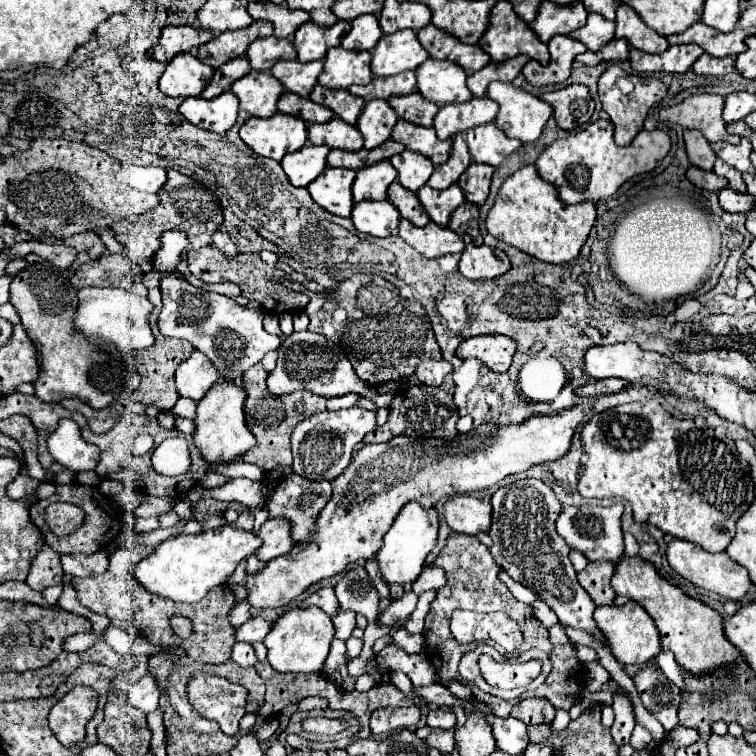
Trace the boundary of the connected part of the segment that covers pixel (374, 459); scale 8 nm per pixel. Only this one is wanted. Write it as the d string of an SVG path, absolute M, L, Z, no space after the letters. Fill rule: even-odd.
M587 402L551 416L537 414L521 424L503 424L493 434L491 424L483 424L467 434L457 434L451 442L399 434L389 442L365 444L355 452L347 470L331 482L333 496L317 516L311 538L301 542L303 548L295 544L289 554L269 560L261 572L247 576L247 602L253 608L287 606L311 584L343 572L361 558L373 558L395 516L411 500L417 500L423 508L433 508L441 498L485 490L509 474L563 458L569 452L577 426L591 412L593 402Z

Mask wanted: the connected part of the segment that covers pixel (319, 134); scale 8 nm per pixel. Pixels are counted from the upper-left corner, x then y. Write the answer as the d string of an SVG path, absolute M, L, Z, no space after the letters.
M333 118L323 124L309 126L309 140L319 146L325 144L329 148L343 148L343 150L359 150L363 148L363 136L359 130L341 118Z

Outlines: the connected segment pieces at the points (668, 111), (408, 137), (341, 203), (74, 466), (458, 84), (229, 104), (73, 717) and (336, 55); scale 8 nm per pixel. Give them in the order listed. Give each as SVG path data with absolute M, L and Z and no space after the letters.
M699 94L699 96L689 96L677 106L663 108L659 112L661 120L675 122L683 128L695 128L701 130L703 136L709 142L729 142L729 144L739 144L739 136L729 134L725 130L725 120L721 118L725 98L717 94Z
M399 120L395 124L391 138L405 144L405 148L409 148L413 152L427 156L429 160L433 160L435 166L443 164L449 158L449 150L453 144L451 138L439 140L435 134L435 128L421 128L411 122L403 122L403 120Z
M327 168L311 186L307 186L311 198L335 216L351 216L353 194L351 186L355 182L355 172L347 168Z
M73 420L59 422L57 430L53 430L47 438L47 448L59 464L71 468L73 472L93 470L99 462L99 448L81 438L79 426Z
M429 58L417 70L417 90L437 106L467 102L471 100L471 90L467 90L467 72L455 62Z
M223 92L213 100L203 100L201 96L187 98L179 106L179 112L185 116L185 120L217 134L225 134L229 128L233 128L237 122L237 110L239 100L233 92Z
M77 685L69 690L49 714L49 728L63 746L81 746L85 740L85 724L97 708L95 690L85 685Z
M331 48L323 64L319 84L327 88L349 88L351 84L369 84L373 80L369 52Z

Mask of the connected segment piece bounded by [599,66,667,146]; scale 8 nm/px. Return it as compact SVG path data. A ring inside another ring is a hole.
M609 66L601 78L599 78L599 100L603 104L603 110L609 114L613 126L615 126L615 142L617 146L627 146L633 142L633 138L643 130L643 122L647 118L647 112L649 108L659 102L665 94L667 94L667 86L655 78L655 76L635 76L631 78L631 82L635 84L635 90L631 94L623 94L619 88L617 88L617 78L621 76L627 76L631 78L625 70L621 70L619 66Z

